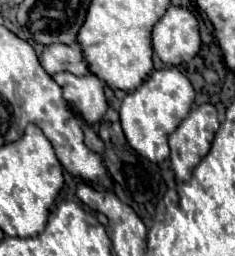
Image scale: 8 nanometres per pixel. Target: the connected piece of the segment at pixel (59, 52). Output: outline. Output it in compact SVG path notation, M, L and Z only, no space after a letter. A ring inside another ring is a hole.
M48 44L48 46L44 46L38 60L50 76L56 72L72 72L76 76L88 74L88 68L82 60L82 54L78 52L76 46L72 48L68 44Z

